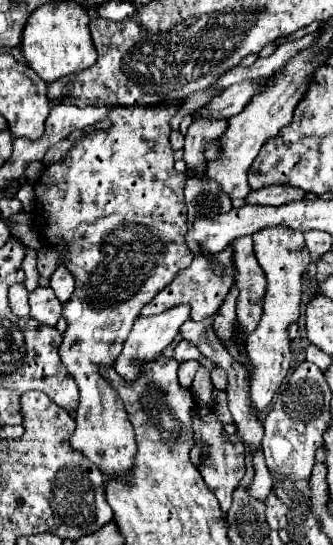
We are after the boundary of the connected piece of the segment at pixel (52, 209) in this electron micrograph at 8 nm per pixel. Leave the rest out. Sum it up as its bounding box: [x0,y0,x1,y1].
[34,105,194,477]

